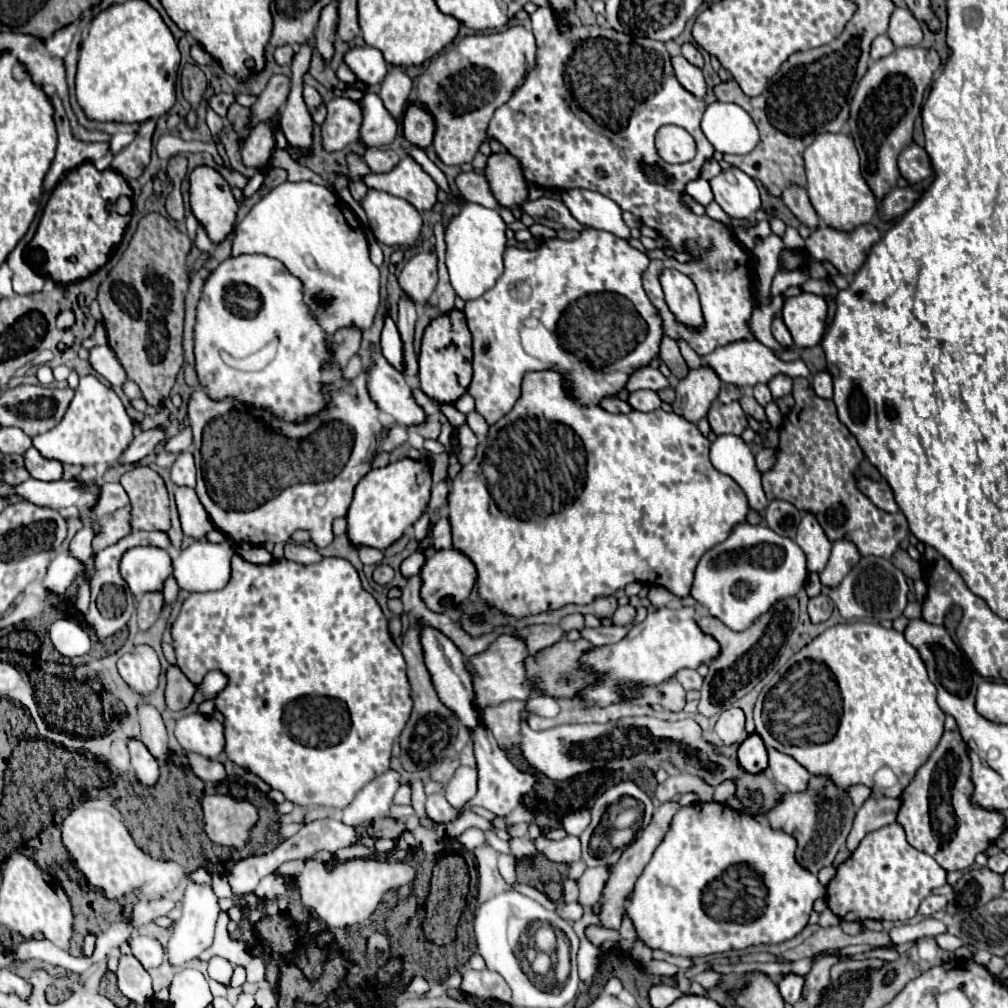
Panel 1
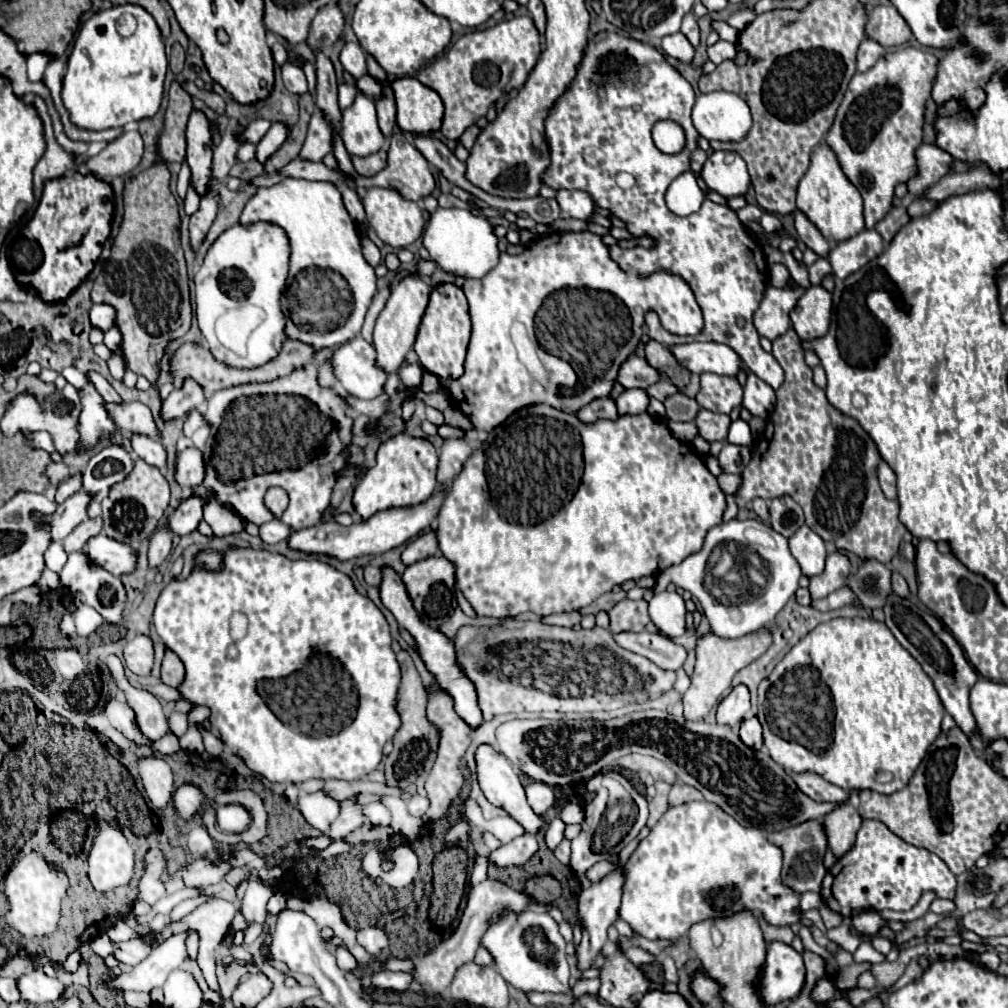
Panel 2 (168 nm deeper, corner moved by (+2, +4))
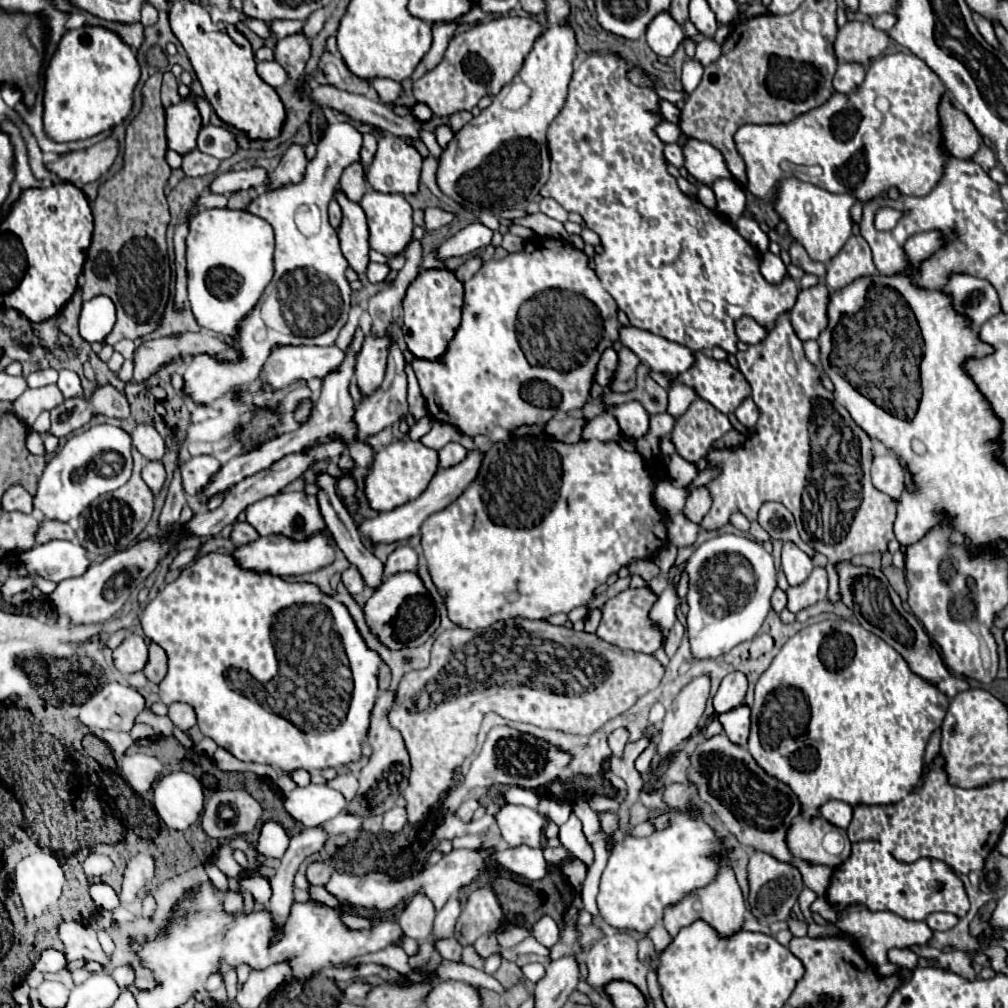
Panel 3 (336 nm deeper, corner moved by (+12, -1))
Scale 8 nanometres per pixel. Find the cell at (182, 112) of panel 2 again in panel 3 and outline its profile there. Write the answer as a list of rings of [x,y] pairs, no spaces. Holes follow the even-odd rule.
[[[155,72],[143,82],[143,104],[139,114],[129,122],[125,132],[123,168],[113,178],[131,180],[105,180],[97,198],[91,202],[95,230],[93,242],[85,260],[83,300],[105,294],[117,308],[117,324],[105,342],[115,344],[123,338],[135,340],[159,326],[167,298],[169,298],[169,258],[165,244],[165,230],[169,224],[169,208],[165,200],[165,184],[171,168],[165,160],[165,110],[159,98],[161,72]]]

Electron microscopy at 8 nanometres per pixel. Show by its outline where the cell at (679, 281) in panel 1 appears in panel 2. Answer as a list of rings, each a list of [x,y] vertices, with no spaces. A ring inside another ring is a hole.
[[[591,231],[549,233],[541,239],[537,239],[531,247],[527,247],[519,255],[501,253],[501,261],[499,261],[497,269],[493,269],[493,273],[487,273],[483,279],[465,281],[463,293],[469,301],[469,314],[473,329],[471,329],[469,349],[467,349],[467,359],[465,359],[465,373],[457,381],[451,381],[449,391],[453,395],[453,403],[457,405],[457,409],[463,411],[465,415],[469,413],[469,419],[475,425],[475,429],[481,429],[481,431],[491,431],[493,427],[501,425],[501,421],[505,421],[505,417],[509,417],[511,413],[515,413],[517,409],[521,409],[525,405],[549,403],[561,411],[577,413],[581,407],[585,407],[593,399],[609,397],[621,365],[627,361],[627,357],[631,357],[635,353],[635,349],[641,341],[643,327],[645,327],[645,313],[649,309],[657,311],[661,323],[665,323],[665,327],[671,327],[671,333],[675,333],[675,335],[699,335],[703,331],[701,307],[697,305],[695,295],[683,277],[667,273],[667,271],[655,271],[655,273],[651,273],[651,277],[649,275],[639,277],[639,275],[623,271],[611,259],[609,247],[603,243],[601,235],[595,235]],[[561,289],[569,289],[571,301],[569,301],[569,297],[563,297]],[[559,299],[569,301],[569,331],[575,331],[575,357],[579,357],[579,355],[595,357],[595,379],[589,385],[575,391],[573,395],[559,395],[559,391],[563,387],[575,389],[579,383],[579,377],[575,373],[575,357],[563,355],[563,337],[559,337],[559,311],[561,311]],[[533,319],[535,319],[535,331],[537,331],[539,345],[547,353],[559,357],[559,361],[555,361],[555,365],[547,365],[549,375],[547,377],[543,375],[543,381],[537,375],[533,375],[525,363],[519,361],[517,347],[511,339],[513,321],[533,323]]]

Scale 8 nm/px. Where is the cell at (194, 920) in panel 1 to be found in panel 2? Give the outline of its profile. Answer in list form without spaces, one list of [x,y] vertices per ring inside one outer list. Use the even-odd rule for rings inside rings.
[[[187,929],[171,935],[167,941],[157,945],[151,951],[151,955],[145,961],[141,961],[141,965],[127,969],[123,975],[117,975],[109,983],[109,987],[123,989],[123,991],[151,991],[153,987],[163,987],[165,977],[173,969],[179,969],[189,957],[185,943],[191,933],[197,933],[197,931]]]

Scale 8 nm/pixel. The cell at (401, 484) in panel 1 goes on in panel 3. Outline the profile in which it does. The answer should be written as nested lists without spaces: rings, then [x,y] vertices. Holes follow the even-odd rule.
[[[397,440],[393,444],[385,446],[383,450],[379,450],[375,454],[373,468],[365,480],[365,494],[369,498],[371,508],[377,512],[387,512],[387,510],[393,510],[397,506],[403,506],[403,504],[415,500],[429,486],[437,468],[439,468],[437,450],[431,450],[431,448],[423,446],[421,442]]]

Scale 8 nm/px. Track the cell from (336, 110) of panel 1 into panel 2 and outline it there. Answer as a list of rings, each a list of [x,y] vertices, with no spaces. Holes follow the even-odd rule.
[[[315,109],[313,117],[309,121],[307,139],[303,143],[299,157],[309,159],[309,161],[321,161],[327,153],[333,151],[333,145],[335,145],[333,125],[331,125],[331,121],[327,121],[327,117],[321,109]]]

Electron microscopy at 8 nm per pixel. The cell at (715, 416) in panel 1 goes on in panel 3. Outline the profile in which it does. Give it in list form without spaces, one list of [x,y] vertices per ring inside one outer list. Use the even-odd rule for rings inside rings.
[[[699,398],[675,420],[669,440],[683,460],[695,464],[707,454],[711,444],[729,430],[731,424],[727,416]]]

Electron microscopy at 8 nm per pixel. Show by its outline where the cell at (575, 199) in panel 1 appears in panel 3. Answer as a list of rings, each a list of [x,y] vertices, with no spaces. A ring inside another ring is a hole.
[[[541,198],[541,202],[539,202],[539,210],[543,212],[543,214],[547,214],[549,218],[555,218],[555,220],[559,220],[559,222],[565,222],[567,220],[567,210],[557,202],[557,200],[553,200],[553,198]]]

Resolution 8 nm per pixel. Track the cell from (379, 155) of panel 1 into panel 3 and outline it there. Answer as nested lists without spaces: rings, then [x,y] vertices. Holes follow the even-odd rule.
[[[355,162],[349,168],[345,168],[339,188],[351,202],[359,202],[363,198],[367,186],[365,186],[365,170],[363,170],[361,162]]]

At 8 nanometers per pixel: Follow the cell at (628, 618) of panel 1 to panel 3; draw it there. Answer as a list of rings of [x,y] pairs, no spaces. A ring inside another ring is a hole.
[[[649,586],[643,588],[627,588],[623,592],[619,592],[617,596],[609,598],[603,606],[603,618],[601,624],[597,628],[597,636],[603,638],[605,642],[611,642],[619,648],[627,648],[627,650],[635,650],[635,652],[645,652],[645,654],[655,654],[655,650],[661,646],[665,630],[655,626],[649,618],[649,610],[655,604],[657,596],[653,594],[653,590]]]

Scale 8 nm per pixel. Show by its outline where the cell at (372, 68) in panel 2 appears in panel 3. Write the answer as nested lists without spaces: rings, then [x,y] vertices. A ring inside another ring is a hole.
[[[375,78],[375,80],[371,82],[371,86],[375,88],[375,92],[379,94],[379,100],[381,100],[383,104],[393,104],[393,102],[405,92],[399,82],[395,82],[395,80],[385,80],[385,78]]]

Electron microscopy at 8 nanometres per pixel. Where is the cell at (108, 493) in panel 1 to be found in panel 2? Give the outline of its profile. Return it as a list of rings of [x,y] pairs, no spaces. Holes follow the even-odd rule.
[[[79,491],[73,497],[69,497],[65,503],[57,507],[53,517],[45,517],[53,525],[53,541],[65,539],[79,523],[87,521],[87,509],[91,503],[93,495],[87,491]]]

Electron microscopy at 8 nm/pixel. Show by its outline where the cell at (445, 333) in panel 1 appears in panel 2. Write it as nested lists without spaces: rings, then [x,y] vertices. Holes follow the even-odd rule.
[[[455,285],[435,287],[431,291],[431,299],[425,309],[415,341],[415,353],[419,357],[421,367],[443,383],[459,379],[463,375],[463,361],[469,343],[469,333],[471,333],[471,321],[467,311],[467,299],[461,293],[461,289]]]

